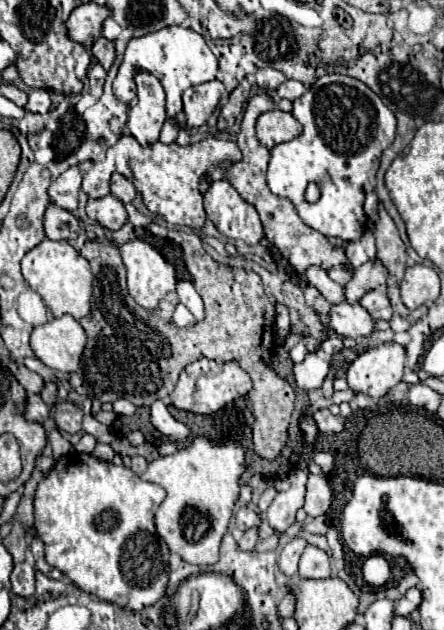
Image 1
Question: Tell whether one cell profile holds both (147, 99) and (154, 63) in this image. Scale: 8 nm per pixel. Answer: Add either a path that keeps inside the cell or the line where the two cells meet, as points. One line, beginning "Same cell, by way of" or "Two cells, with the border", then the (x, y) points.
Two cells, with the border (130, 106), (133, 105), (137, 96), (134, 80), (135, 73), (137, 69), (142, 69), (156, 76), (162, 83), (166, 95), (165, 109), (167, 118)

